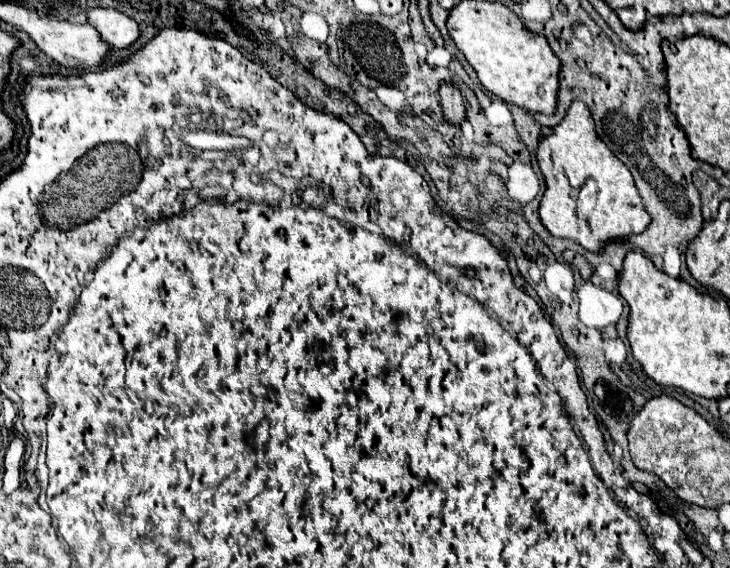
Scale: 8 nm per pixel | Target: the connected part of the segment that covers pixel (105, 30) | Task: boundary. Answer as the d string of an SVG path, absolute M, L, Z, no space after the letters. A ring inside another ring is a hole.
M89 8L85 22L91 24L111 48L127 48L139 38L137 22L115 8Z

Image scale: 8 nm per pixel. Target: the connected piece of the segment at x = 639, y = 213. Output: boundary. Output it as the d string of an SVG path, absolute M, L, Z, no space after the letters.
M579 100L571 102L567 116L561 120L561 124L551 134L547 134L539 140L537 162L539 162L541 174L543 174L545 186L547 186L543 200L541 200L539 216L543 220L543 226L553 236L569 238L569 240L581 244L585 250L601 252L605 242L623 238L629 234L641 234L649 226L651 218L643 208L643 202L633 184L633 176L631 176L629 168L603 144L603 140L597 138L593 118L583 102L579 102Z

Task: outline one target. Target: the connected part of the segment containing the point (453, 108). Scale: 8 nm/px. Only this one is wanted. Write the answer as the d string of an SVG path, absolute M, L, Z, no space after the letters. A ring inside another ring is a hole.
M443 84L439 88L439 94L441 94L441 108L445 122L451 126L461 126L461 122L465 120L465 102L461 92L451 84Z

